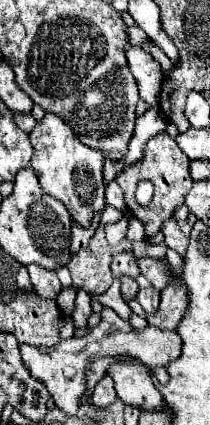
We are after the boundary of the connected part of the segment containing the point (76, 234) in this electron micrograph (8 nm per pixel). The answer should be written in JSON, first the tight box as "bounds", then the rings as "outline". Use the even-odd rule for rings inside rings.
{"bounds":[69,213,101,255],"outline":[[[95,213],[93,215],[89,227],[83,227],[77,221],[73,221],[73,227],[71,227],[71,247],[69,247],[71,249],[71,255],[77,253],[81,247],[85,247],[89,243],[89,239],[93,237],[95,229],[99,227],[99,223],[101,223],[101,213]]]}

